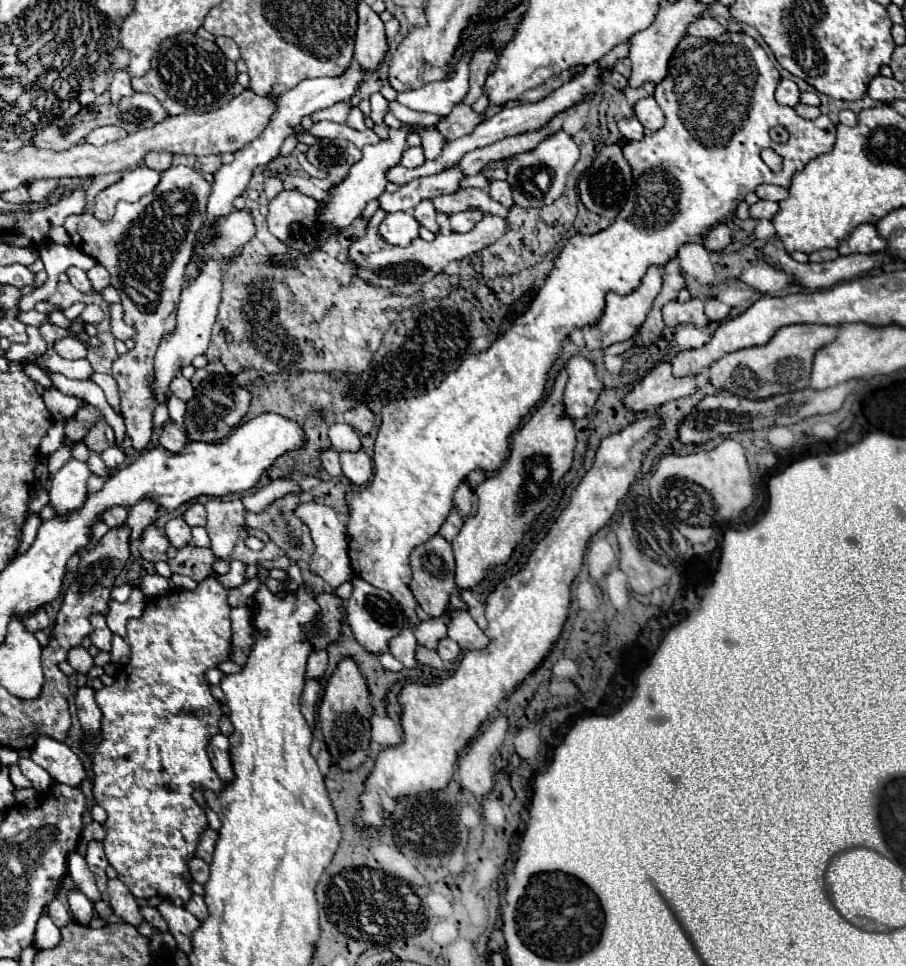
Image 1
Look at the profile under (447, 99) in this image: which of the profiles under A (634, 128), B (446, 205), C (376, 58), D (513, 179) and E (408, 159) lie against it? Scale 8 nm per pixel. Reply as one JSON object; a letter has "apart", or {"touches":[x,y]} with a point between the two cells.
{"A":"apart","B":"apart","C":"apart","D":"apart","E":"apart"}

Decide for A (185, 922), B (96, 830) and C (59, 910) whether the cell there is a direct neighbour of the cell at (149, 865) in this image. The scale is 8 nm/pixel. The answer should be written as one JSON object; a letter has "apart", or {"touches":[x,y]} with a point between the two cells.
{"A":{"touches":[173,903]},"B":{"touches":[105,832]},"C":"apart"}

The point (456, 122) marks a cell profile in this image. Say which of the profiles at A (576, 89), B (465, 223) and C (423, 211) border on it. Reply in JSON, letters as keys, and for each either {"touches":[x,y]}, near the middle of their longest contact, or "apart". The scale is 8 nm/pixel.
{"A":{"touches":[465,134]},"B":"apart","C":"apart"}

